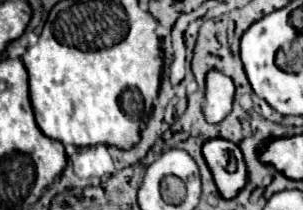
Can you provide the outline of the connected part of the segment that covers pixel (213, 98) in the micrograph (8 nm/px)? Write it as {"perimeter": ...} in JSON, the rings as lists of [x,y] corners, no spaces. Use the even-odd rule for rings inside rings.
{"perimeter":[[[211,71],[207,75],[207,93],[205,93],[203,115],[209,123],[221,123],[231,113],[233,93],[235,93],[235,85],[233,85],[231,77],[227,77],[219,71]]]}

